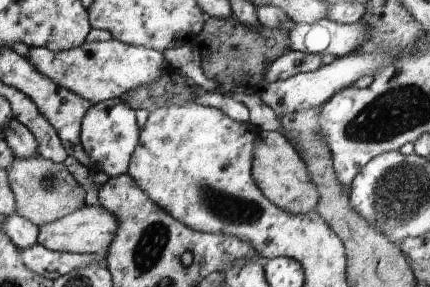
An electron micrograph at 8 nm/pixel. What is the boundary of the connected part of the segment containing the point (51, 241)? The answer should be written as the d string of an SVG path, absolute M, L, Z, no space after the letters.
M88 205L79 208L54 223L46 223L39 228L37 242L46 248L61 253L101 253L106 251L115 240L120 222L107 208L102 205Z

